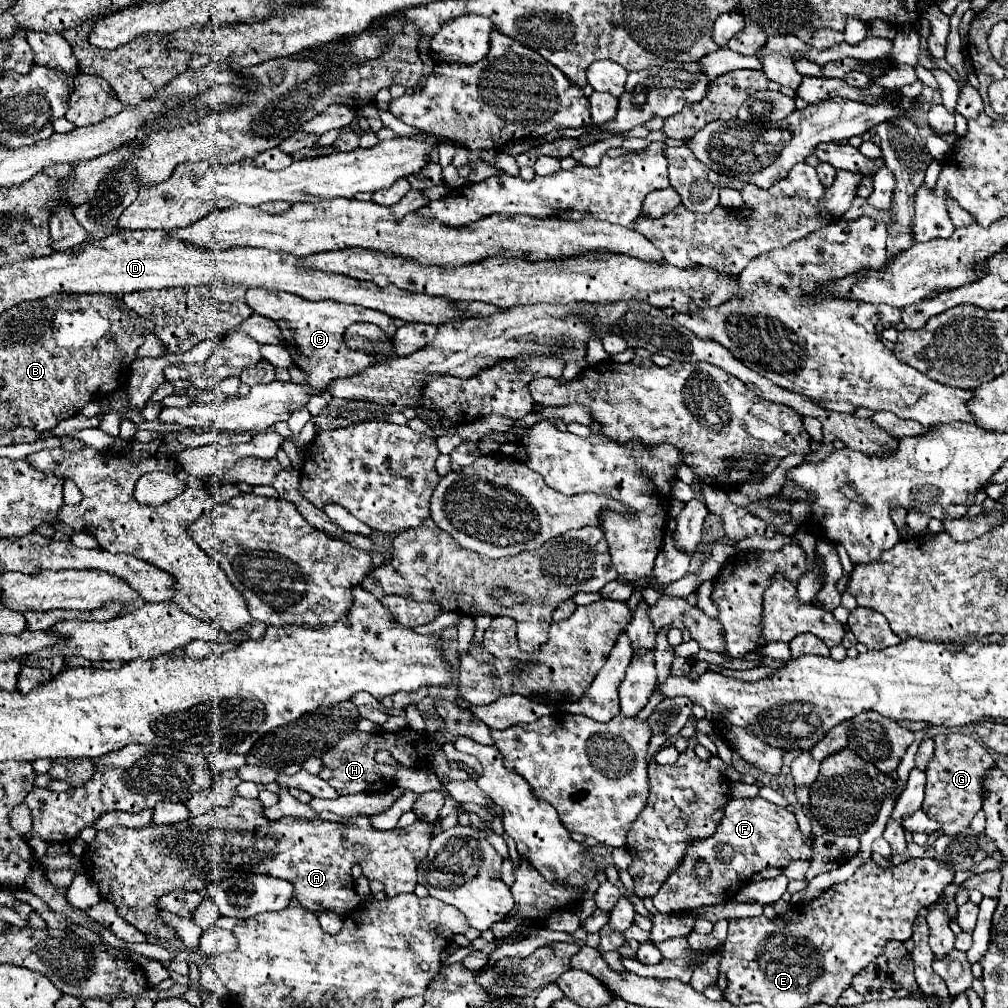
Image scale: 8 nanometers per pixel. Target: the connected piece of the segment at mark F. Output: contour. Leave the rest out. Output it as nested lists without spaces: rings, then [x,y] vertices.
[[[763,797],[731,799],[715,833],[707,839],[693,839],[687,845],[683,863],[667,877],[653,905],[659,913],[693,911],[705,905],[731,901],[735,891],[749,883],[751,877],[769,867],[787,867],[795,859],[811,859],[811,839],[805,841],[797,819],[791,811],[777,807]]]

